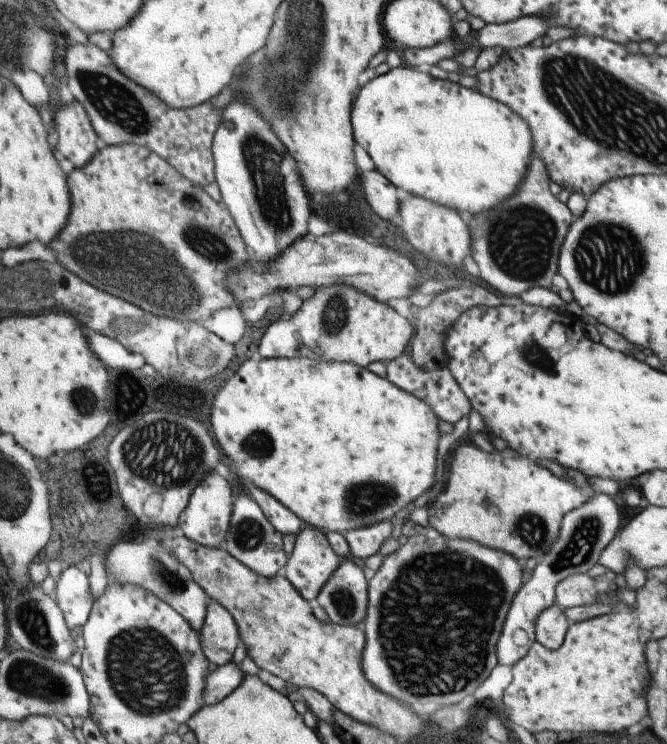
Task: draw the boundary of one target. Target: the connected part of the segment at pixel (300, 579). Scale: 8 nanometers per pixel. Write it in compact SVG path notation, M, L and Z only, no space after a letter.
M306 526L299 536L296 536L294 550L290 554L289 562L283 570L283 575L287 577L293 586L312 603L315 603L317 596L324 590L328 580L336 574L336 570L341 566L343 557L339 556L329 540L325 532L320 528Z

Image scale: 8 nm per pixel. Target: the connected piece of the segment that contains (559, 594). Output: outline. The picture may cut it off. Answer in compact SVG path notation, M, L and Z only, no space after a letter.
M589 574L571 575L556 589L556 602L564 609L593 605L597 603L598 597Z

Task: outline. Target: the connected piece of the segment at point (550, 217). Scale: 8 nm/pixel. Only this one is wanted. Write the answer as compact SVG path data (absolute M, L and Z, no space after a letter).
M535 156L533 164L529 166L529 176L525 178L525 184L519 188L519 192L515 192L507 200L501 200L499 208L493 208L485 214L481 212L469 219L473 237L472 258L480 269L480 276L491 288L511 296L521 296L523 292L535 287L550 287L555 274L560 272L561 248L573 222L573 212L551 192L551 176L545 162Z

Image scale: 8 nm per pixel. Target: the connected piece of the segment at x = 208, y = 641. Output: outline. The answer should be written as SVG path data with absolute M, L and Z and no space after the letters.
M210 600L205 625L199 633L205 654L217 667L233 662L235 648L241 642L239 632L240 628L232 613L224 605Z

